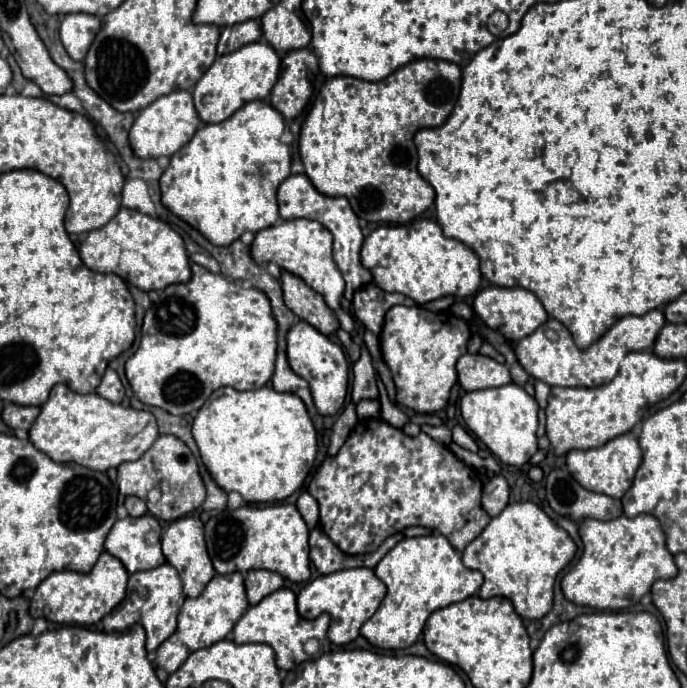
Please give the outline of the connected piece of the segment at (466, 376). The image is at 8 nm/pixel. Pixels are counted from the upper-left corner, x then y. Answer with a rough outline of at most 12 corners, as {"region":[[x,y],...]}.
{"region":[[463,354],[457,376],[463,390],[511,382],[507,366],[481,354]]}

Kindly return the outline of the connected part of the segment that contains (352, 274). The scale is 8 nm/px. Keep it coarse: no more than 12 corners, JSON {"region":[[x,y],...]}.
{"region":[[305,174],[287,176],[279,216],[321,222],[335,238],[344,297],[369,284],[363,232],[347,198],[319,194]]}

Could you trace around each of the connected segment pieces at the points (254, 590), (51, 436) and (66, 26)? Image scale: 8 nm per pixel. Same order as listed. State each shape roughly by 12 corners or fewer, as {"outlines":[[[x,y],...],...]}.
{"outlines":[[[251,570],[245,578],[251,606],[283,586],[283,576]],[[53,386],[29,428],[55,462],[141,458],[151,412]],[[67,14],[61,42],[73,60],[85,60],[101,20]]]}

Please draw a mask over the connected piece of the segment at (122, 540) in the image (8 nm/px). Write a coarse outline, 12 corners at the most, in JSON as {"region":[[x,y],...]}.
{"region":[[149,514],[117,520],[105,550],[129,574],[165,564],[161,524]]}

